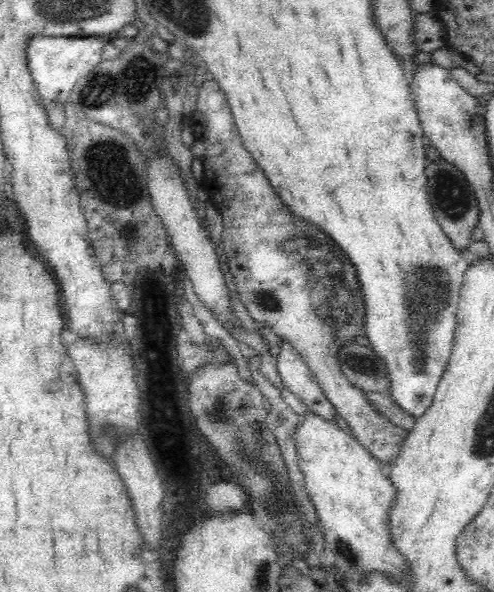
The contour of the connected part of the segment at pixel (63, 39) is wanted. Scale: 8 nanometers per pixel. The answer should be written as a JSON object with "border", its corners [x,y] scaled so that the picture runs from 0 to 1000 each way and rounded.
{"border":[[[63,61],[55,74],[57,111],[91,186],[113,176],[140,176],[140,160],[152,140],[209,103],[209,78],[215,71],[215,64],[196,61]]]}

